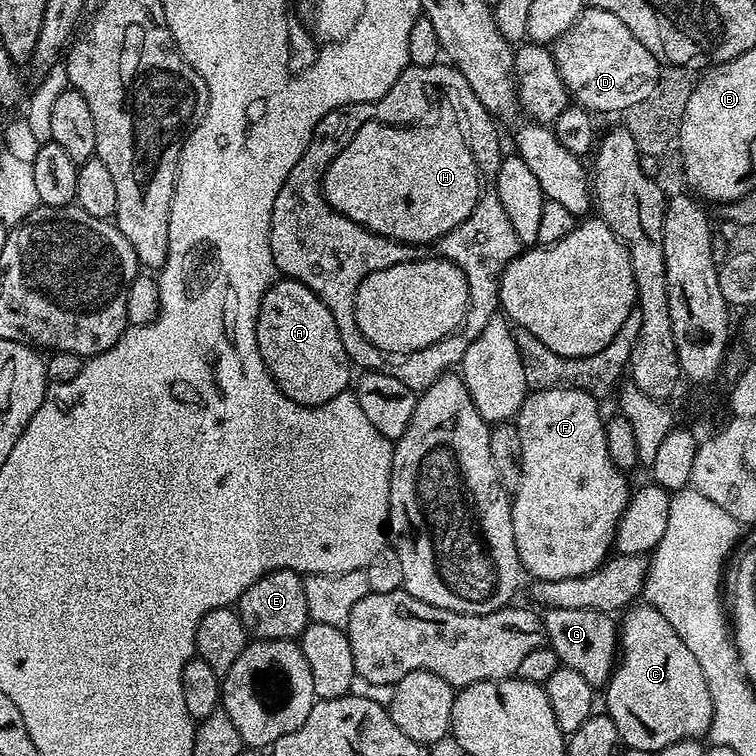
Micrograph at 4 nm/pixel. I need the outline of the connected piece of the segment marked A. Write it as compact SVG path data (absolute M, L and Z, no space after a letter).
M280 278L273 282L260 303L256 319L256 341L268 372L274 382L294 402L307 408L317 408L330 402L330 398L349 391L354 380L354 365L342 346L338 326L334 326L334 314L326 310L322 298L318 298L302 282L291 278Z

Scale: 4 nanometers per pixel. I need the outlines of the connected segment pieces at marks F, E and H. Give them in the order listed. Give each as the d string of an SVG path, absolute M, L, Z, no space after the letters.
M551 388L541 392L529 391L528 397L524 400L524 405L514 417L514 423L518 430L518 438L522 438L522 478L518 486L514 489L512 502L512 525L514 526L514 546L518 550L521 569L525 573L529 572L529 577L537 580L557 580L558 578L578 578L591 572L595 572L605 560L609 559L616 543L616 527L618 526L622 514L628 505L630 487L628 488L629 477L621 472L606 450L606 434L604 433L605 417L600 417L600 408L597 397L591 392L583 392L577 388Z
M294 570L266 573L241 594L238 611L242 626L247 630L249 637L258 640L295 641L310 622L301 573Z
M367 120L358 130L358 134L354 134L354 138L350 138L350 142L346 142L346 150L342 150L337 154L334 162L330 162L330 166L324 175L322 185L324 201L338 214L350 218L350 222L362 226L367 232L373 232L375 236L385 236L396 241L397 244L406 244L409 246L415 246L415 244L435 245L443 236L450 234L450 230L454 230L462 222L466 222L466 218L470 218L470 214L476 208L482 191L482 183L480 184L482 173L480 167L476 164L476 156L470 150L468 137L459 123L451 124L448 120L440 120L437 124L424 124L421 128L399 128L394 123L383 120Z

